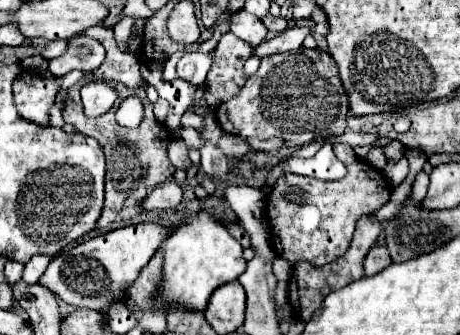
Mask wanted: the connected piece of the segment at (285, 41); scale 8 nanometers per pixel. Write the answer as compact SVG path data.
M291 27L291 29L285 29L283 33L271 37L271 39L265 39L257 49L255 49L255 55L257 57L267 57L267 55L273 55L273 53L285 53L285 51L295 51L303 45L303 39L311 33L309 27Z

